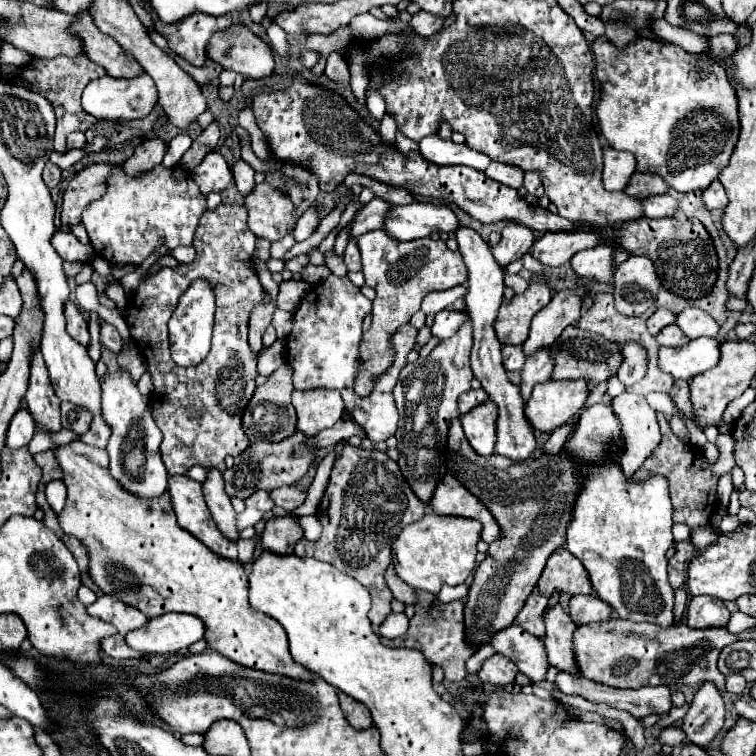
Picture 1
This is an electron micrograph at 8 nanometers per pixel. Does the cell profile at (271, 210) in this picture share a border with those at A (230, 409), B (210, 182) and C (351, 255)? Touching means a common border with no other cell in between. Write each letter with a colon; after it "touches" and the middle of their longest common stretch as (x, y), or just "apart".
A: touches (247, 219)
B: apart
C: apart

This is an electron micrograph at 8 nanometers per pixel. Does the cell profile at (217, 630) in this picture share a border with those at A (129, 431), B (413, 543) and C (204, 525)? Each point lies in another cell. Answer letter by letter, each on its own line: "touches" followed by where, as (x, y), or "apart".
A: touches (122, 484)
B: apart
C: touches (192, 533)

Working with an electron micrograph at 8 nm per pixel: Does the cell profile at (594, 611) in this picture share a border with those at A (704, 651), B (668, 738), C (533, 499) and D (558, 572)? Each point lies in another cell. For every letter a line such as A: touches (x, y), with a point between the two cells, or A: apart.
A: touches (596, 622)
B: apart
C: apart
D: touches (583, 593)

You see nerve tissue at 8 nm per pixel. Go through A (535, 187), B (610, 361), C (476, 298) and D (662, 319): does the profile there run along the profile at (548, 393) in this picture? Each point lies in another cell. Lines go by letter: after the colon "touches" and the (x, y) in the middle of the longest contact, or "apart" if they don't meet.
A: apart
B: touches (574, 379)
C: touches (527, 419)
D: apart

